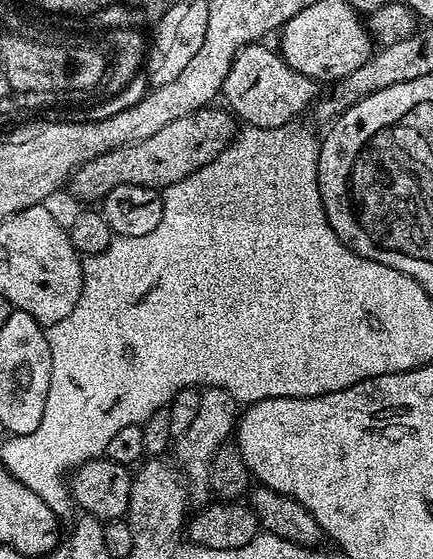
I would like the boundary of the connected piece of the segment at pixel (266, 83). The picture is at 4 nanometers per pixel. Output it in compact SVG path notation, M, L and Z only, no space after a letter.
M263 42L246 44L231 60L230 70L220 88L221 98L226 102L224 105L250 127L282 128L315 102L319 86L307 75L289 67L274 47L266 48L265 45Z

